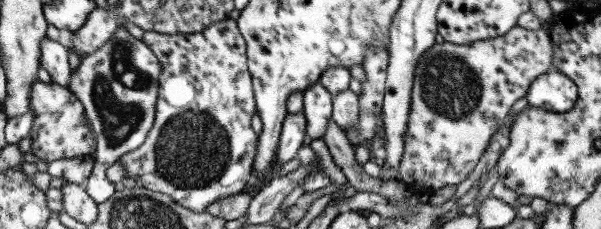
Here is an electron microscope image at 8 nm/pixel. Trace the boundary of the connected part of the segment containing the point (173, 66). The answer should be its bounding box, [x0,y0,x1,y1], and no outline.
[119,18,259,211]

